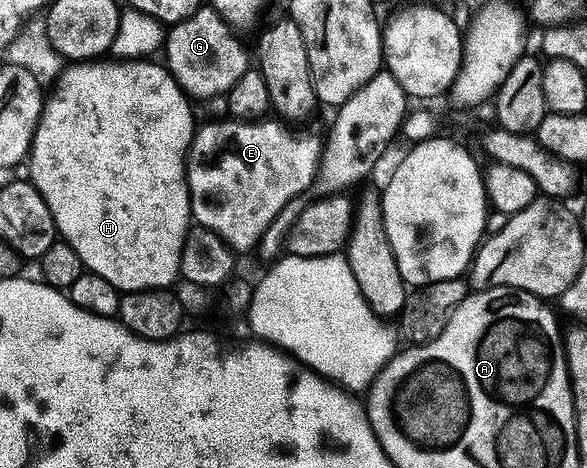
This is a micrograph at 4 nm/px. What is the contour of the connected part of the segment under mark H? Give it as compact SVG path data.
M97 58L91 62L76 62L60 76L56 89L47 93L44 108L40 112L40 121L36 133L32 135L32 147L26 157L27 175L30 183L42 194L46 206L50 206L50 214L56 223L59 239L68 244L82 258L85 269L110 282L123 294L141 292L147 288L171 289L180 276L180 259L182 246L193 223L192 203L188 197L188 147L192 144L194 123L192 124L192 108L189 97L180 88L180 83L172 76L163 63L155 64L152 58L138 60L122 60L119 58Z

